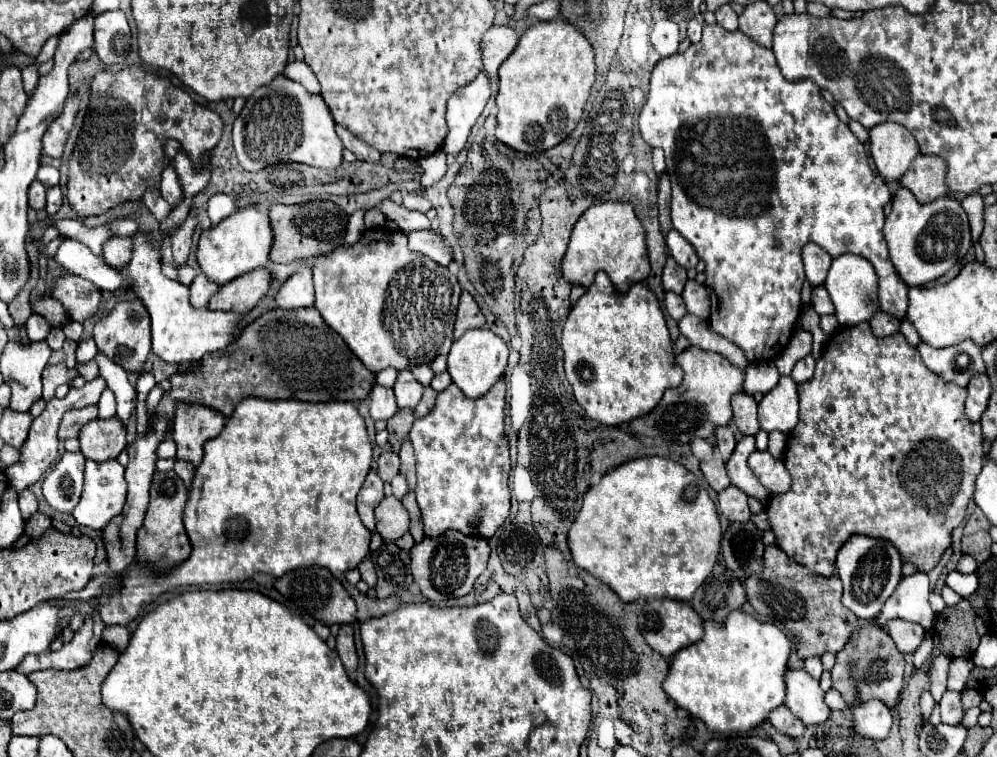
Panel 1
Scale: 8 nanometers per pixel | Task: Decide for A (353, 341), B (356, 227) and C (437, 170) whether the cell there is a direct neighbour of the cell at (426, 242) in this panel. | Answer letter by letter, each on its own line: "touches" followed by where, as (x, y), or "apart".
A: touches (423, 254)
B: apart
C: apart

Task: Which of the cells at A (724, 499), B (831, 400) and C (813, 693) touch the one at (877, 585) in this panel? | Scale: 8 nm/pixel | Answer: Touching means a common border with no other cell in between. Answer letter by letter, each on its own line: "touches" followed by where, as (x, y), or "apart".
A: apart
B: touches (871, 538)
C: apart

